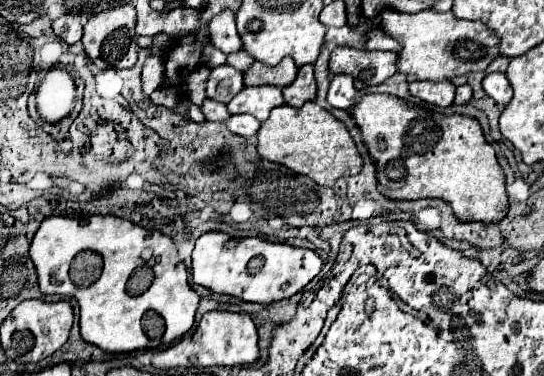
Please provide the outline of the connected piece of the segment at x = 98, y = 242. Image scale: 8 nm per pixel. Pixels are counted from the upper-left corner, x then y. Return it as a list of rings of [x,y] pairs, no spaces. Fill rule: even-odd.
[[[51,215],[45,217],[37,229],[29,255],[37,269],[41,293],[75,297],[81,307],[81,337],[105,351],[127,353],[135,349],[155,349],[159,345],[169,345],[185,335],[195,323],[199,295],[191,289],[187,269],[179,259],[175,243],[169,235],[145,231],[129,219],[117,219],[111,215],[87,217],[79,221],[73,217]],[[145,247],[151,247],[153,253],[157,253],[157,259],[149,259],[149,265],[155,271],[155,281],[147,293],[131,297],[125,291],[125,283],[133,269],[145,263],[141,259],[141,251]],[[77,251],[97,251],[105,261],[101,279],[89,287],[79,287],[69,277],[69,263]]]

